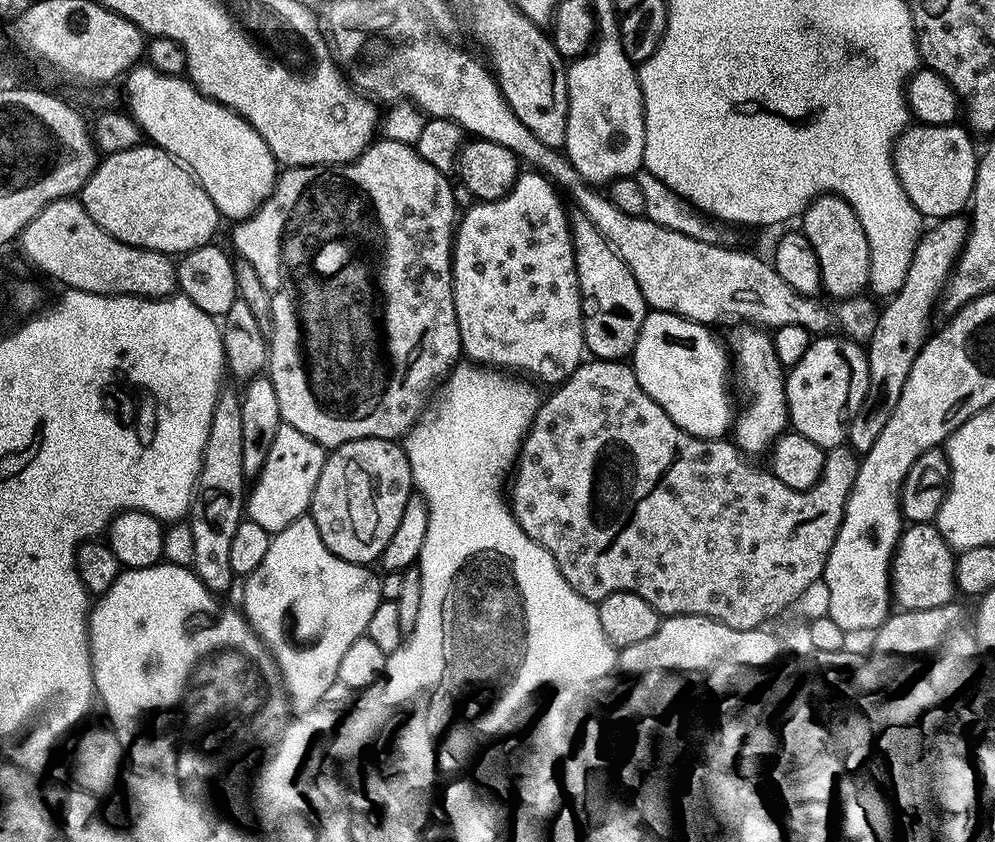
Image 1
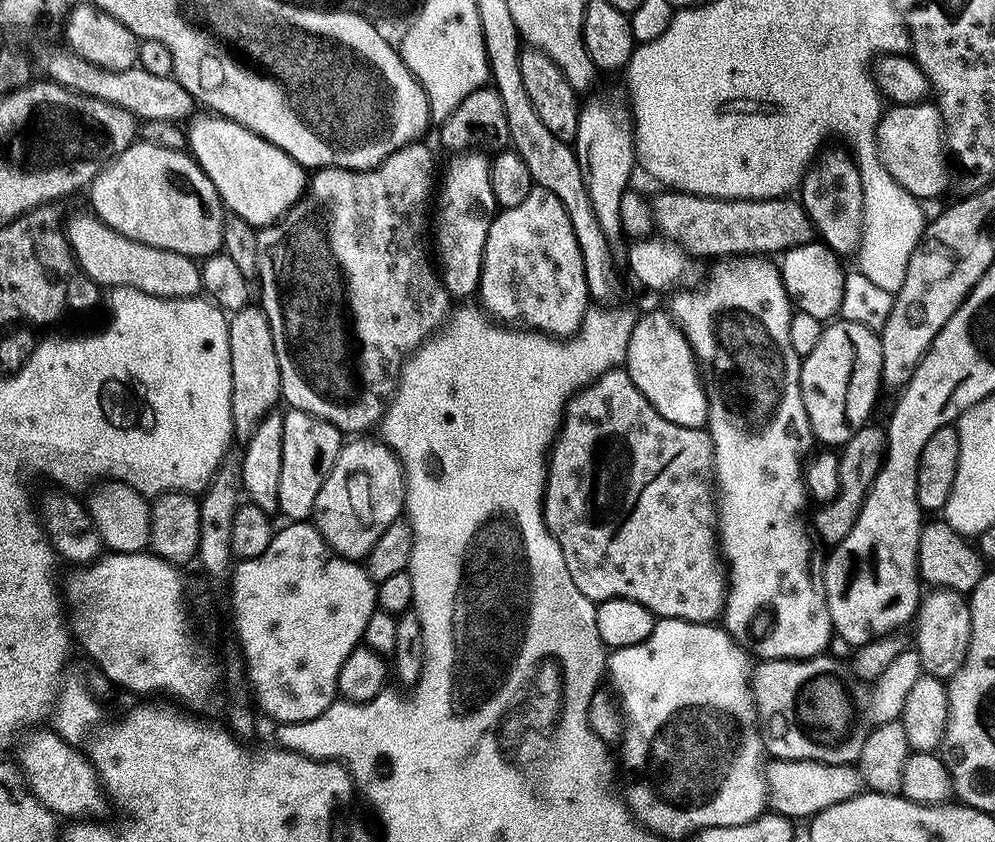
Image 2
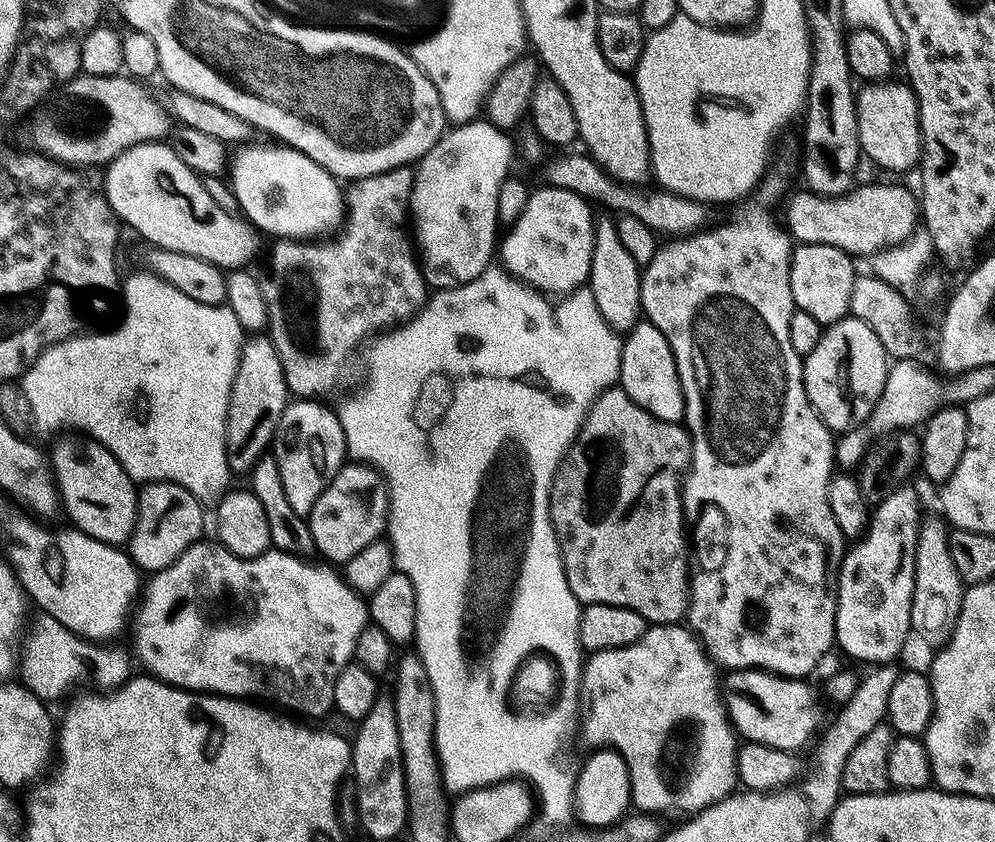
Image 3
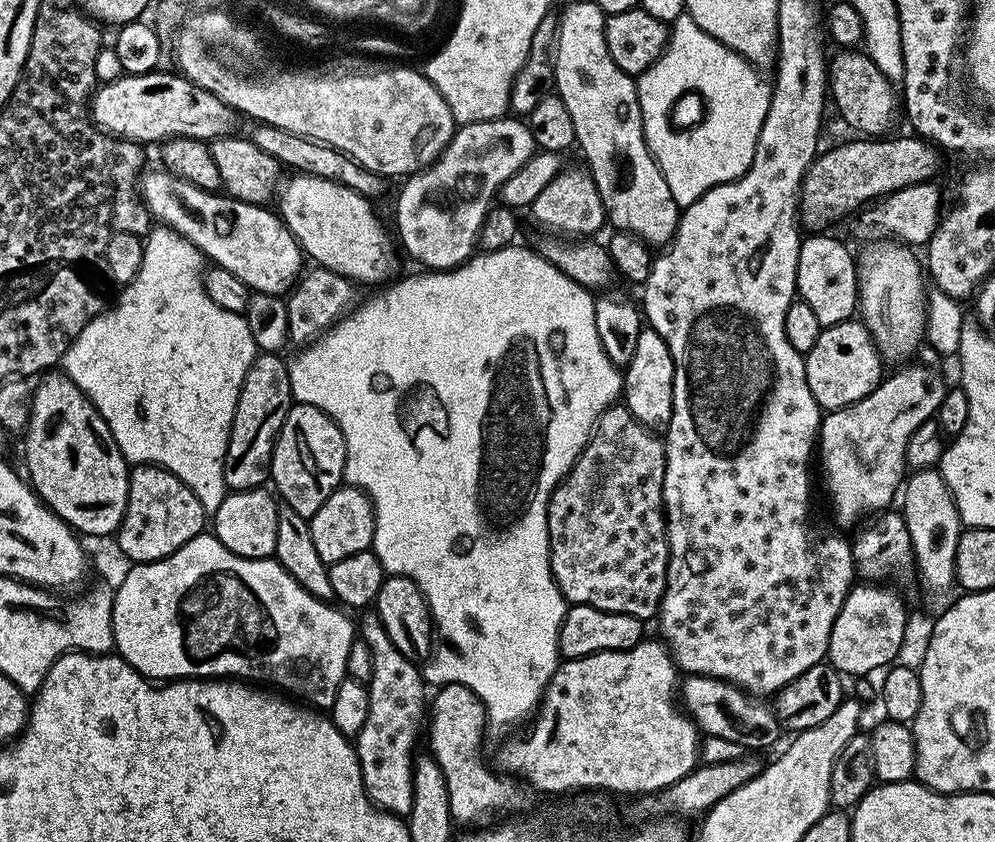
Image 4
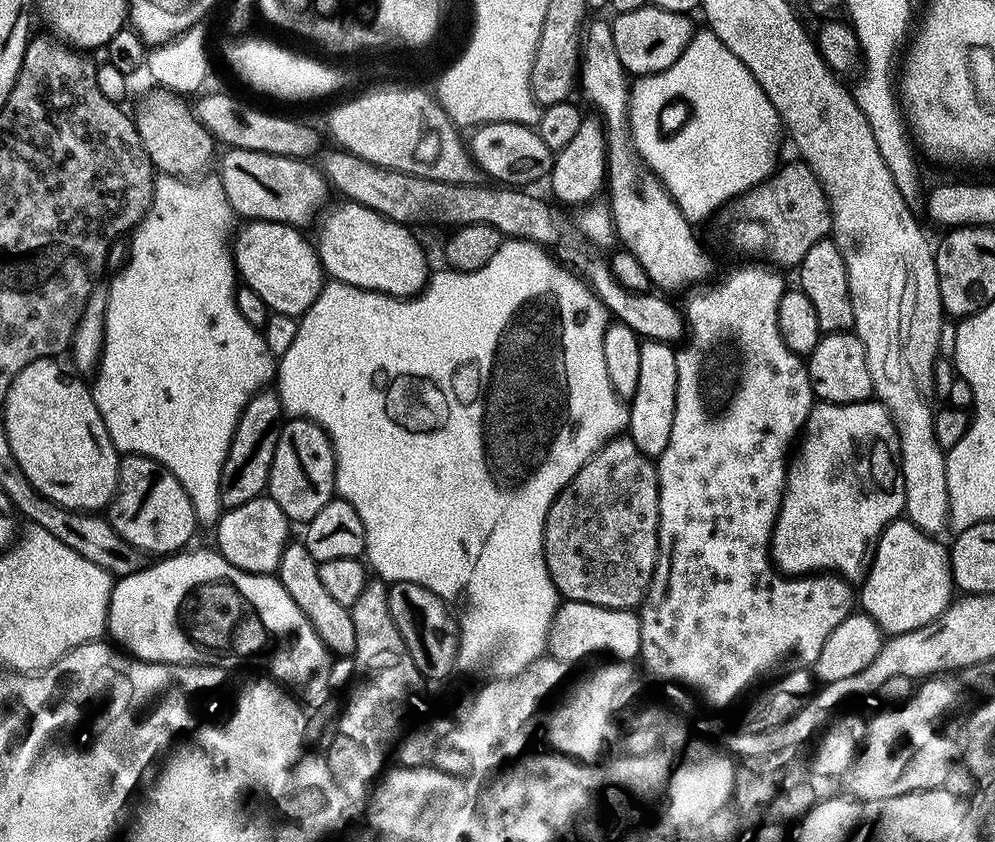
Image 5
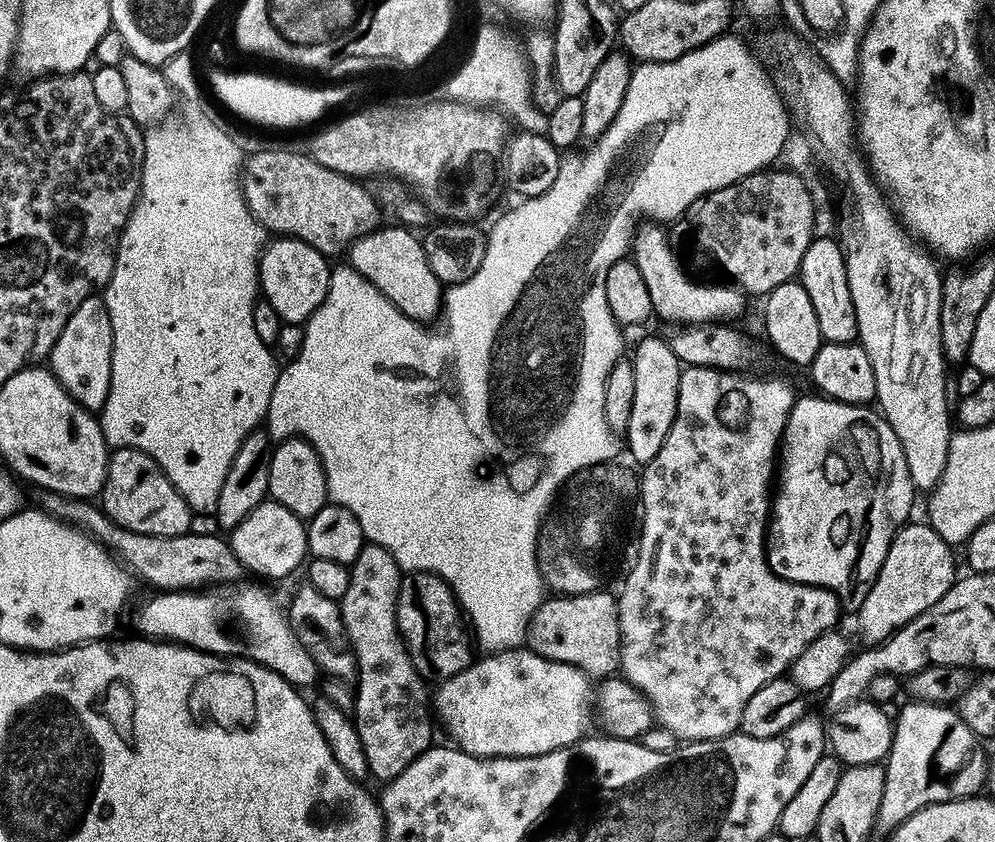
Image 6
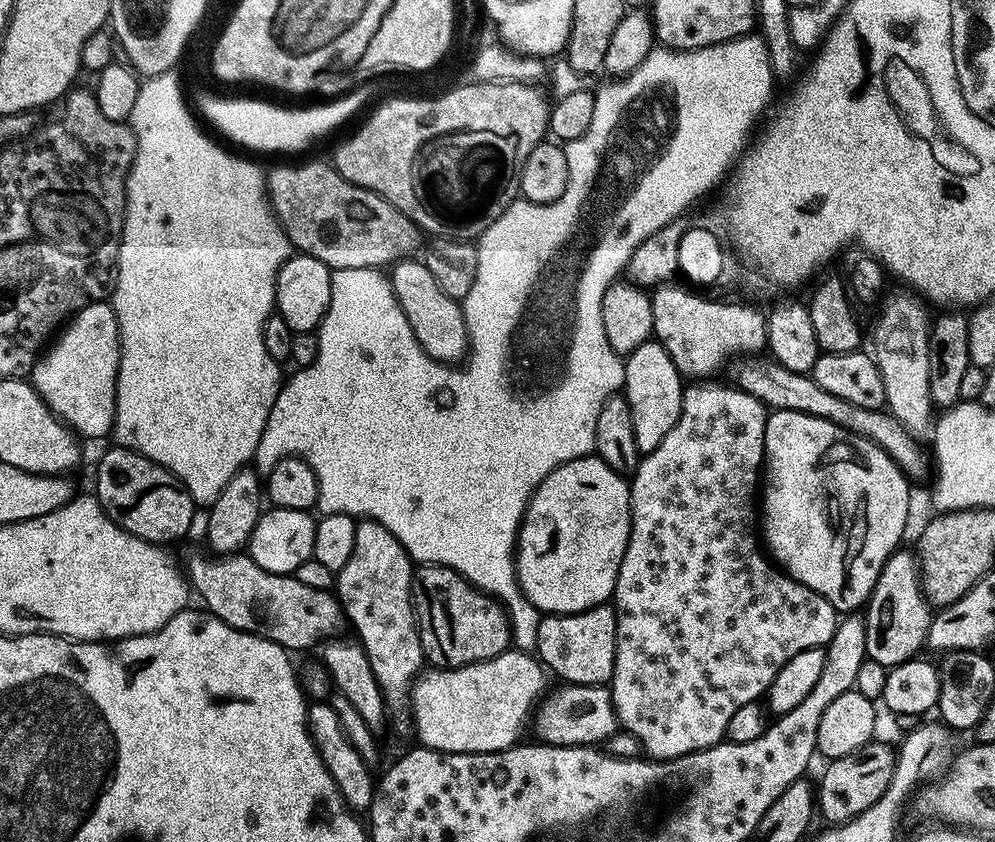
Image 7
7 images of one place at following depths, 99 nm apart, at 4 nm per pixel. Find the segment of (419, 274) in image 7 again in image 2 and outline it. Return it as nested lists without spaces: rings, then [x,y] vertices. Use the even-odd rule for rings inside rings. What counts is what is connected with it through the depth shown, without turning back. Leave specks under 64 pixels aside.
[[[197,115],[187,125],[186,148],[216,187],[220,203],[229,213],[241,216],[253,226],[276,223],[304,195],[305,169],[248,128],[223,116],[204,115],[208,116]]]

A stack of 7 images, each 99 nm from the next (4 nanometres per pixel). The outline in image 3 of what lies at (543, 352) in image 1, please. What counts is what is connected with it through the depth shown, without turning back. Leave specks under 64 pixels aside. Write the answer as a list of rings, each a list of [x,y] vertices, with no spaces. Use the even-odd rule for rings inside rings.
[[[561,188],[543,191],[529,195],[526,210],[505,231],[508,232],[505,236],[503,233],[498,244],[498,260],[515,280],[560,298],[588,283],[596,220],[592,216],[593,205],[584,197]]]

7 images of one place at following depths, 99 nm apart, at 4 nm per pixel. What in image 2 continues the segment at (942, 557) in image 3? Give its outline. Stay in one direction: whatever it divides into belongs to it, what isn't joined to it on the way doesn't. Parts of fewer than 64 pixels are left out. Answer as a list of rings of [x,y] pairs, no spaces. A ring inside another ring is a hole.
[[[932,588],[921,597],[917,605],[914,625],[916,624],[916,643],[914,649],[920,655],[920,667],[927,675],[936,676],[941,681],[947,681],[962,666],[962,662],[968,653],[970,640],[970,610],[965,593],[956,592],[953,588]]]

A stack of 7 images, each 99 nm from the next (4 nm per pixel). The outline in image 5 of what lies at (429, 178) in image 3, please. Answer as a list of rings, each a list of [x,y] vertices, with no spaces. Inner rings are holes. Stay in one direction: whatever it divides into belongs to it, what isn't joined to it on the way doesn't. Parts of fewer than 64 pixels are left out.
[[[498,122],[497,124],[481,124],[471,133],[470,156],[488,176],[493,176],[493,181],[504,186],[532,186],[535,180],[540,180],[552,171],[554,159],[553,149],[542,142],[536,133],[535,127],[527,124],[511,124]]]

